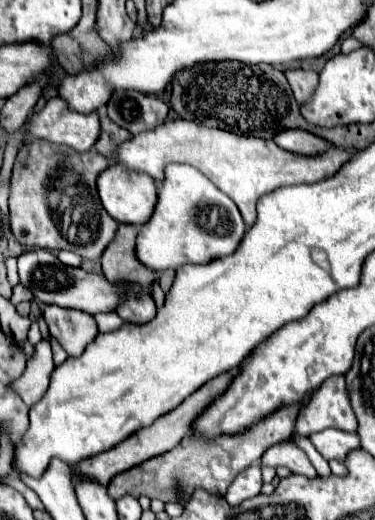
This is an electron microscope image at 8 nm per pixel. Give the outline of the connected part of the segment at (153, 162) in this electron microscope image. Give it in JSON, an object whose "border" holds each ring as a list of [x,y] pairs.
{"border":[[[184,119],[166,121],[164,125],[148,133],[134,135],[132,141],[126,141],[126,145],[120,145],[118,149],[120,163],[126,163],[130,169],[150,175],[156,183],[160,183],[164,165],[168,163],[186,163],[196,167],[238,205],[246,227],[254,225],[256,201],[262,195],[272,193],[274,189],[284,187],[288,183],[316,183],[336,173],[350,157],[352,153],[348,149],[336,147],[336,145],[330,145],[324,153],[318,153],[312,157],[298,155],[298,153],[280,149],[270,139],[234,135],[222,129],[210,129]]]}

